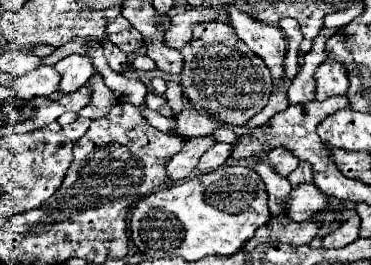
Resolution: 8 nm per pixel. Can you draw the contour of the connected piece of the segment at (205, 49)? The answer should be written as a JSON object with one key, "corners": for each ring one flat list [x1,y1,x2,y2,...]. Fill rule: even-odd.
{"corners":[[222,21,202,22,194,26,192,41,180,49,184,67,180,73,182,91,188,105,208,109,214,119,228,127,246,125,256,113,260,113,272,91,272,79,260,57,252,55,244,43,240,43,234,27]]}

